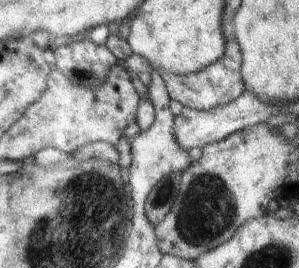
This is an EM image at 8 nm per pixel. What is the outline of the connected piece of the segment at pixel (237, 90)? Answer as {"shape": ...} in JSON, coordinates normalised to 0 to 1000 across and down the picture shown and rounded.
{"shape":[[[769,123],[756,142],[756,201],[729,231],[709,235],[682,261],[625,280],[592,280],[562,265],[532,272],[575,373],[595,373],[622,403],[696,410],[709,399],[746,399],[753,388],[776,384],[826,343],[823,306],[803,276],[803,246],[809,246],[803,172],[783,149],[783,123]]]}

